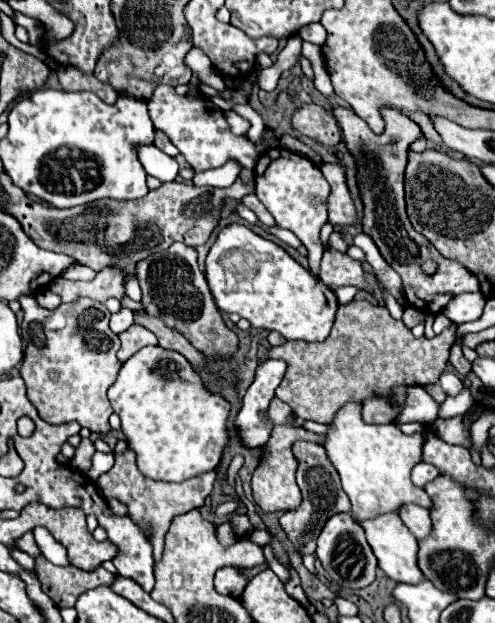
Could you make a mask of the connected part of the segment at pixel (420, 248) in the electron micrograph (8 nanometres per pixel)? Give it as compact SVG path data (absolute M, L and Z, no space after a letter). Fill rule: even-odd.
M335 108L333 116L341 124L343 138L347 142L347 148L353 152L359 164L359 188L365 204L365 216L361 220L363 232L369 234L381 256L393 266L393 270L401 276L403 280L403 290L407 304L425 312L425 314L439 314L445 310L445 306L463 292L479 292L479 280L467 272L459 262L445 260L429 240L425 240L409 222L407 212L405 212L405 198L403 198L403 180L387 180L403 172L403 158L407 156L409 146L425 138L423 130L419 128L417 122L413 122L409 116L401 114L399 110L385 108L383 110L383 120L385 120L385 132L383 134L373 134L371 128L367 126L365 120L361 120L355 112L347 108ZM433 260L437 262L437 272L427 274L423 272L423 262Z

